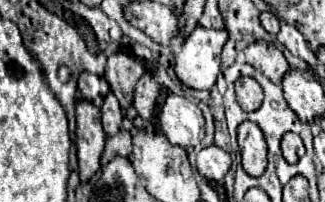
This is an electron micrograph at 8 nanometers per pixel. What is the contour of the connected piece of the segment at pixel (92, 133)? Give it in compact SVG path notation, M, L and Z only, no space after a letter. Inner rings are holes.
M88 100L76 102L76 124L80 180L86 182L92 174L100 170L100 156L104 152L106 134L100 122L100 110Z

